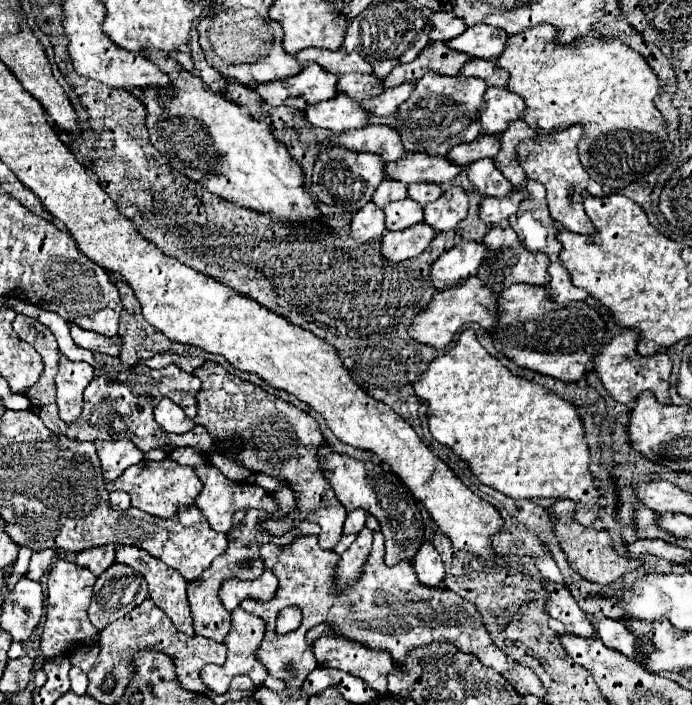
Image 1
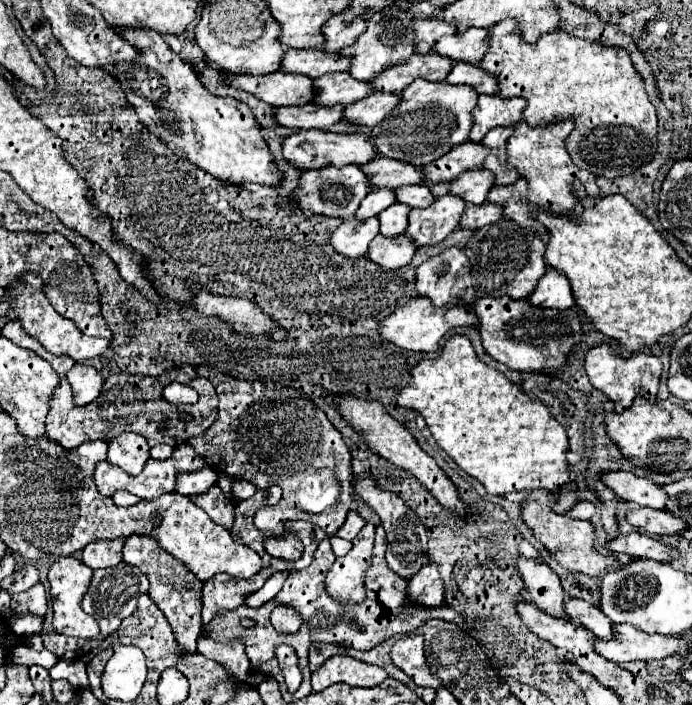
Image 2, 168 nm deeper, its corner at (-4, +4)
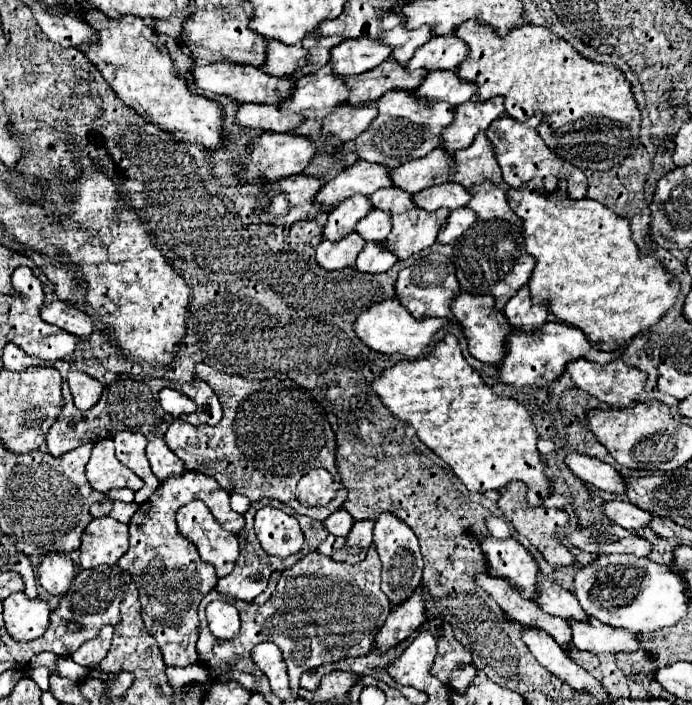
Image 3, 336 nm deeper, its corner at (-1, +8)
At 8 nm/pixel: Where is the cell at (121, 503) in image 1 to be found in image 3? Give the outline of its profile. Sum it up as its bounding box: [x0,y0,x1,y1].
[105,488,133,502]

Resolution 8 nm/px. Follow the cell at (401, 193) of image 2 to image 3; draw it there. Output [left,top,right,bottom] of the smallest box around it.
[369,188,413,214]

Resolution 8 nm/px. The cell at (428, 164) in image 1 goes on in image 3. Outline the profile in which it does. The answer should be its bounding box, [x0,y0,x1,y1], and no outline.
[315,160,391,212]

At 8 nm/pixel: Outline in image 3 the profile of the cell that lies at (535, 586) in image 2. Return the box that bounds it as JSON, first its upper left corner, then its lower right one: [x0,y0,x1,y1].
[479,536,539,600]

